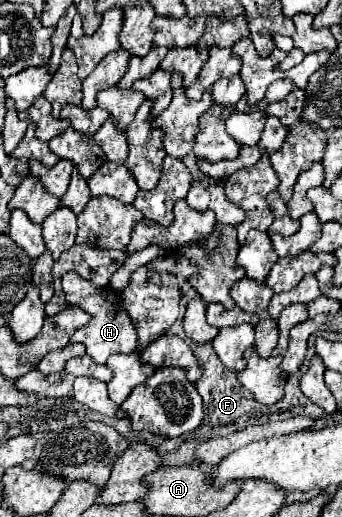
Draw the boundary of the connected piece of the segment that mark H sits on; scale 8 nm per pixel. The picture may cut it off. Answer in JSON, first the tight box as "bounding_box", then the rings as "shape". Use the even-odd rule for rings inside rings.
{"bounding_box":[63,271,137,363],"shape":[[[71,271],[63,277],[63,291],[69,299],[69,307],[83,309],[91,315],[89,323],[75,331],[71,343],[83,343],[87,347],[87,355],[93,357],[97,363],[107,363],[109,355],[113,353],[133,353],[137,349],[137,329],[133,327],[129,313],[121,305],[121,295],[115,289],[93,287],[89,279],[81,279],[81,275]]]}

